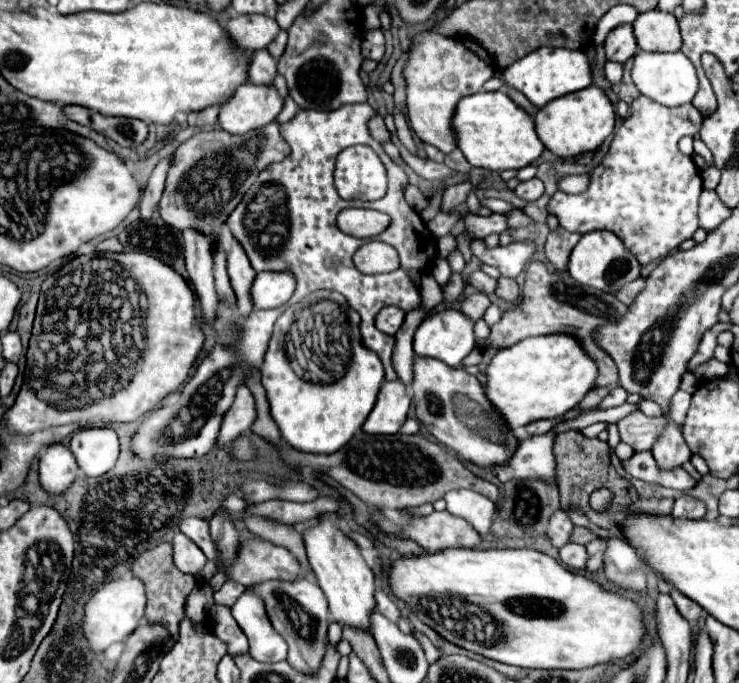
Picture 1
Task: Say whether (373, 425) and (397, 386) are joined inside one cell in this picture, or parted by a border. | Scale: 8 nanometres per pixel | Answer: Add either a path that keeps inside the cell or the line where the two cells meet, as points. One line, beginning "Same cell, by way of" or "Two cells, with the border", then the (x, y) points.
Same cell, by way of (381, 423)

